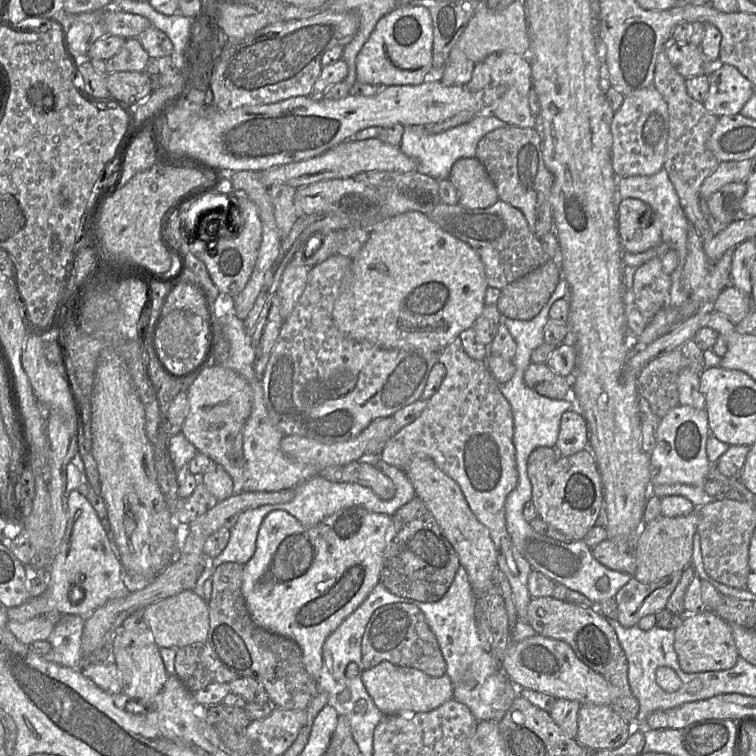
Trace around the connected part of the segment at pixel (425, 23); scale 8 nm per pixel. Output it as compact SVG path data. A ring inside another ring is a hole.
M398 6L382 17L356 59L356 79L364 84L415 86L435 75L432 69L433 26L429 11L419 6Z

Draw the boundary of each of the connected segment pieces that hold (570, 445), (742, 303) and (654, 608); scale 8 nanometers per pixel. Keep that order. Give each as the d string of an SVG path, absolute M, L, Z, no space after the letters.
M568 410L562 414L555 449L563 456L589 449L588 426L579 411Z
M731 284L719 293L712 302L712 308L726 316L735 325L753 309L750 296Z
M676 571L663 579L645 584L632 577L614 596L617 603L617 621L624 627L637 625L639 620L646 615L655 615L665 609L667 601L682 577L683 571Z

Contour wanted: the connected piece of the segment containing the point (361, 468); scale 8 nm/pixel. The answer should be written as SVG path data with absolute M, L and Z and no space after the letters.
M354 461L346 465L329 466L321 469L317 476L333 482L354 482L371 488L382 500L395 496L395 485L377 467Z

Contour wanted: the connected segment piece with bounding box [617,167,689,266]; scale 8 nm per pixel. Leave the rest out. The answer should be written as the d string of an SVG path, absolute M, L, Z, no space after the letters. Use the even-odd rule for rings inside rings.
M663 167L651 176L632 176L617 179L617 194L620 199L635 198L651 206L659 215L662 225L662 241L678 254L678 265L685 264L687 256L687 230L689 221L681 207L679 197Z

